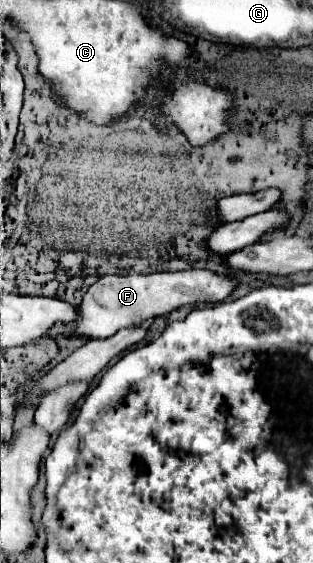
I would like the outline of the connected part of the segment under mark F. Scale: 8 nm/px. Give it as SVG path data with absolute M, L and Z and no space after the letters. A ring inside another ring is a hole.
M205 269L151 273L151 275L105 275L89 287L81 305L75 307L77 319L73 323L55 323L45 335L51 339L75 335L85 339L107 339L125 327L139 327L149 319L169 315L191 303L217 303L235 289L235 281Z

